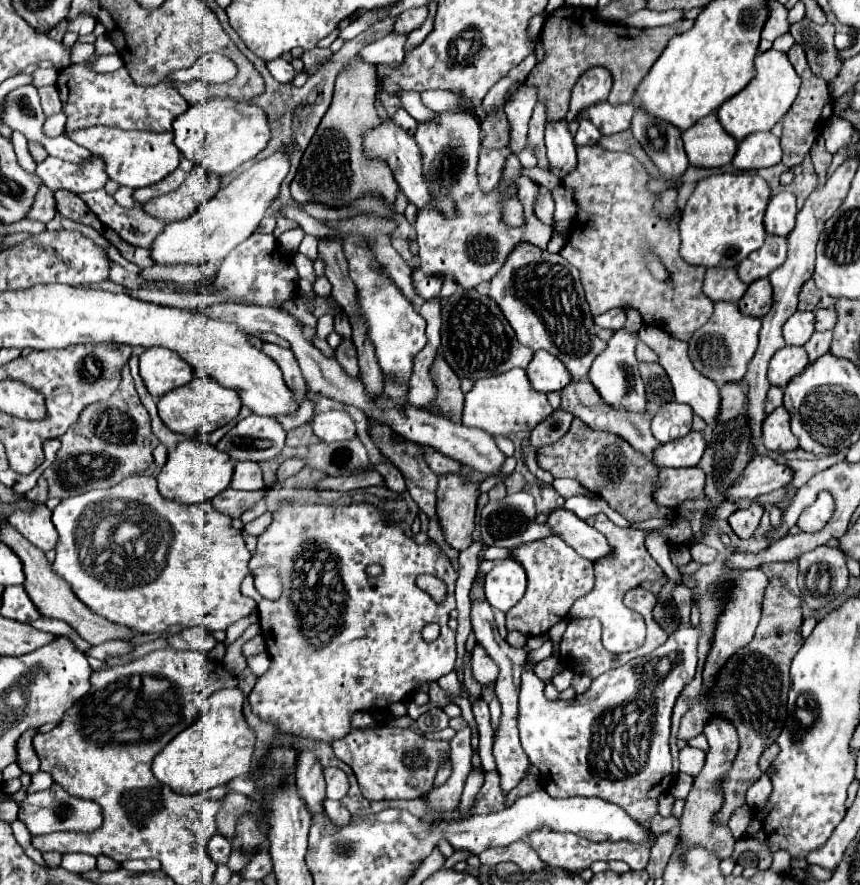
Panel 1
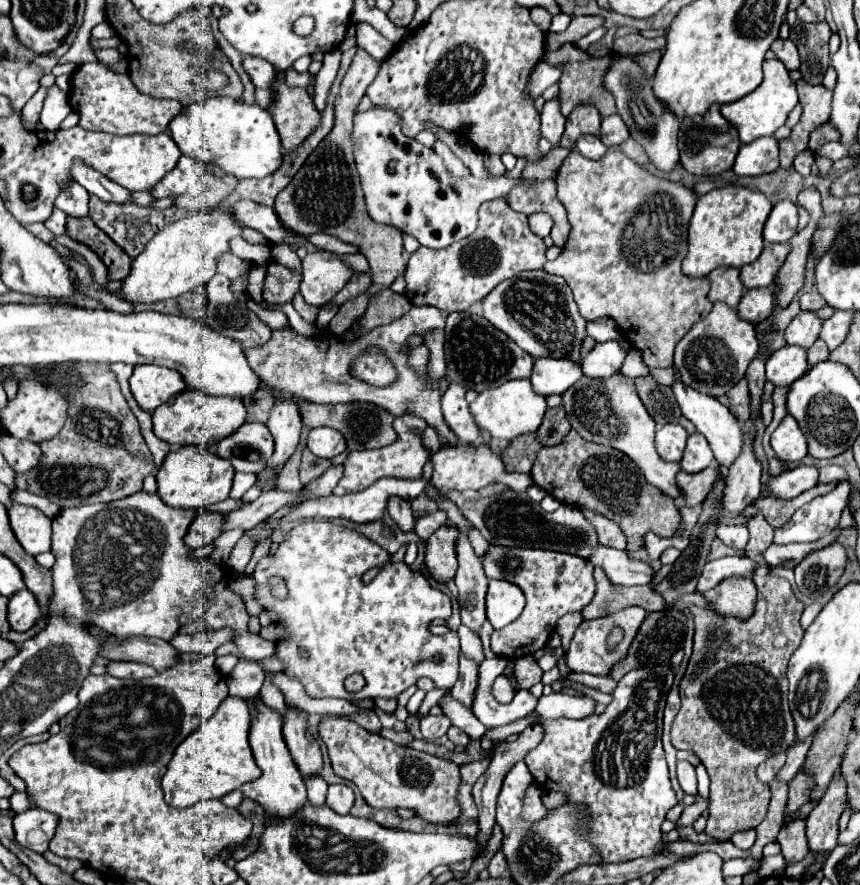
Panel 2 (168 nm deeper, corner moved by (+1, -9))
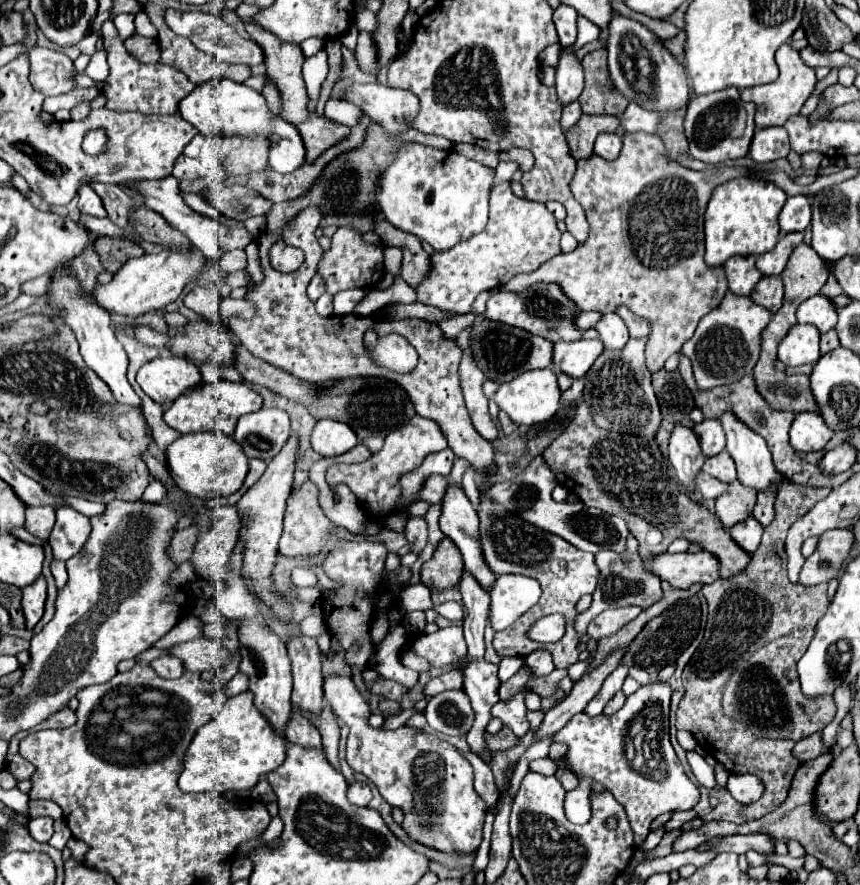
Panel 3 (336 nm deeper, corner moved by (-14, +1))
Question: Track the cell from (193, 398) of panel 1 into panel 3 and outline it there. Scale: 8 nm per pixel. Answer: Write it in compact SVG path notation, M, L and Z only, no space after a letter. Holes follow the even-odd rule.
M219 380L215 384L205 384L201 382L199 386L183 392L171 408L165 412L165 422L175 428L181 434L191 434L191 432L203 432L203 430L219 430L227 436L233 434L237 420L243 414L251 414L255 410L261 410L263 398L247 384L235 384L229 380Z

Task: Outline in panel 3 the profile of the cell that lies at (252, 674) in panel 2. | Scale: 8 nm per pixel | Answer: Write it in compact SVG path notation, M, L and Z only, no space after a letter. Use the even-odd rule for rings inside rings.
M237 672L225 686L225 694L227 696L237 696L241 692L247 692L249 690L249 682L247 682L247 674L243 672Z

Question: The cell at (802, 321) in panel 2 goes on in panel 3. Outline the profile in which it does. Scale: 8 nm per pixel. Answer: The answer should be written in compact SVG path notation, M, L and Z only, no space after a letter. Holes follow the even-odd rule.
M821 294L807 298L797 308L797 322L799 324L813 324L821 334L829 332L837 324L837 310L833 302Z

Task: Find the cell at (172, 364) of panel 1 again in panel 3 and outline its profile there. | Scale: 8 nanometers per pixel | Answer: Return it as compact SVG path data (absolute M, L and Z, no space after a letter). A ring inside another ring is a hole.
M159 356L141 366L137 382L151 400L167 406L185 390L197 386L201 382L201 372L191 360L179 356Z

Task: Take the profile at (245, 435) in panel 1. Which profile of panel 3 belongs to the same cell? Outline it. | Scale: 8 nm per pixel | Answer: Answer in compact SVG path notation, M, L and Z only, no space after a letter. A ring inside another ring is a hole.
M261 408L239 418L233 438L241 444L247 458L269 462L289 438L289 416L279 408Z

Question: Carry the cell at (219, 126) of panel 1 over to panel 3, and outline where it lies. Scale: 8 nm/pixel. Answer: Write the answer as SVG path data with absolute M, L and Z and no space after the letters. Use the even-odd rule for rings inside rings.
M213 80L197 86L187 98L179 104L179 114L193 124L203 136L243 136L257 138L265 136L269 142L269 168L279 174L289 174L305 162L305 146L299 138L295 126L283 120L279 114L273 114L267 106L267 100L261 92L235 84L231 80Z

